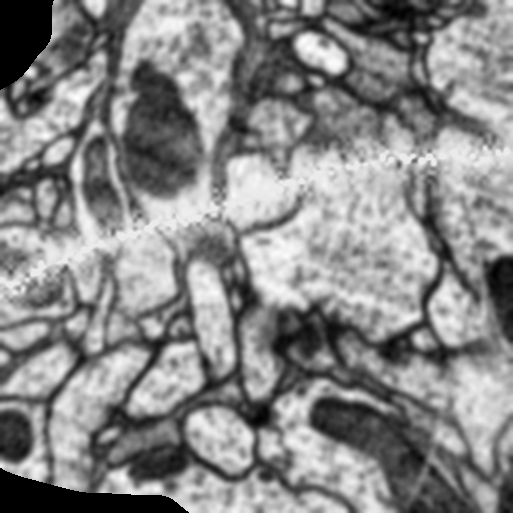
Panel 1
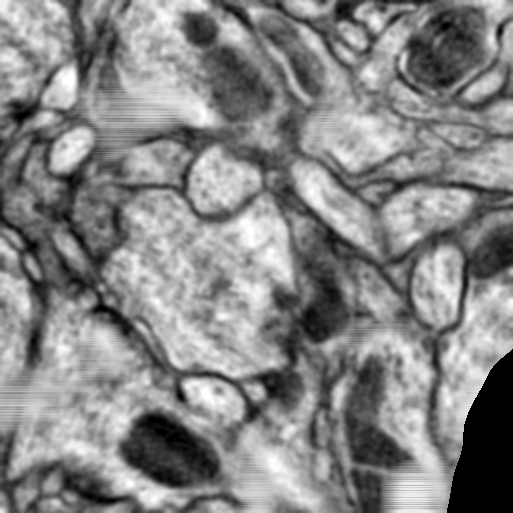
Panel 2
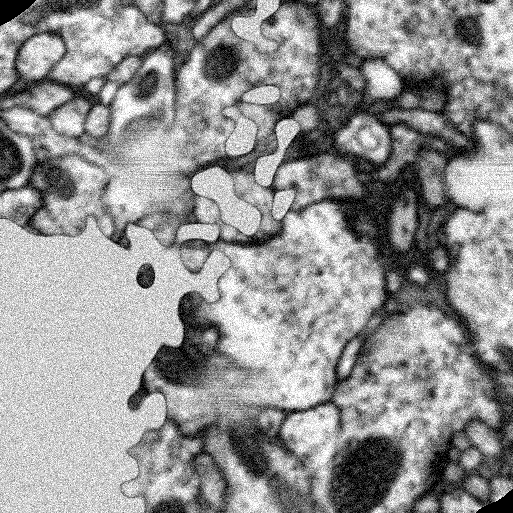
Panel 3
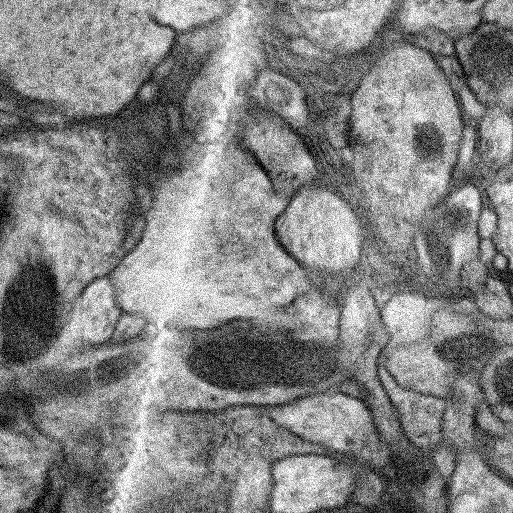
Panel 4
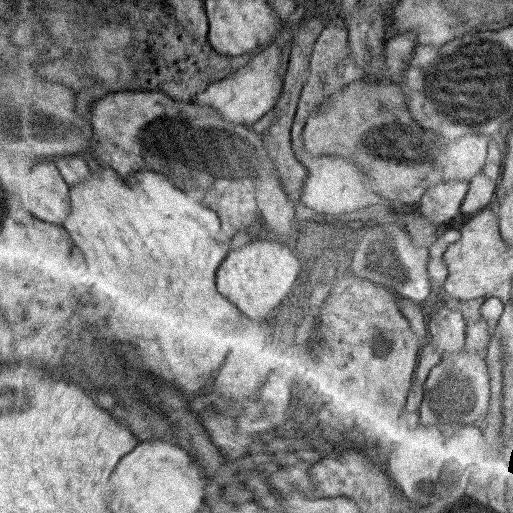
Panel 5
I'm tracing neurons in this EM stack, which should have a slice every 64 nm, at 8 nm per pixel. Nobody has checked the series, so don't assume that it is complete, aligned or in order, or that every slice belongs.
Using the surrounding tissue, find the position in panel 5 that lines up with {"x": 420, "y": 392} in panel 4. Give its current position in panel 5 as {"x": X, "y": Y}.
{"x": 330, "y": 94}

